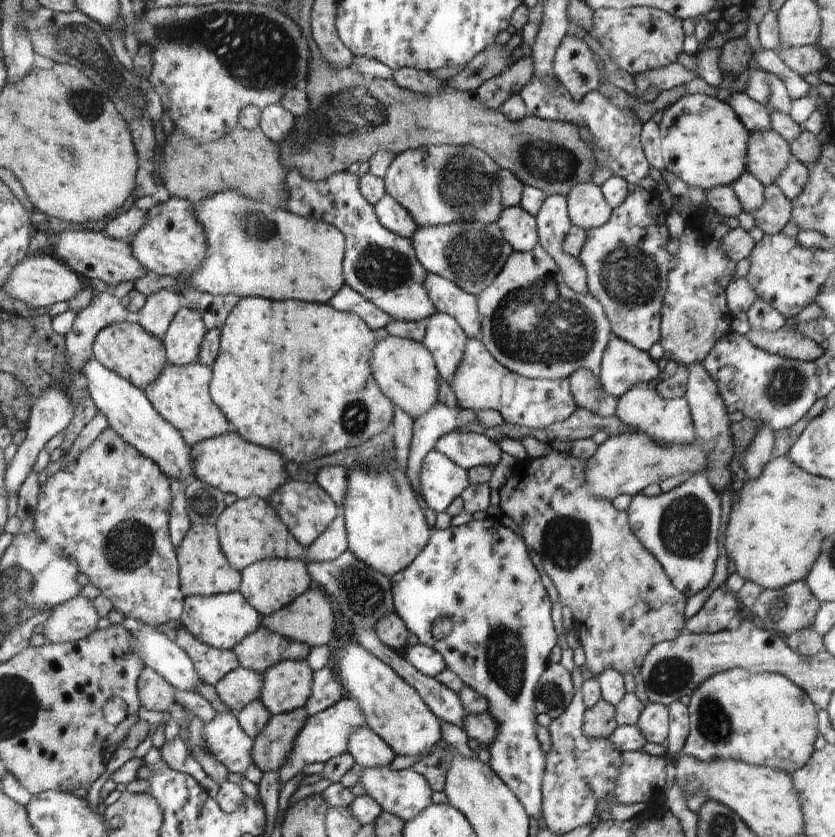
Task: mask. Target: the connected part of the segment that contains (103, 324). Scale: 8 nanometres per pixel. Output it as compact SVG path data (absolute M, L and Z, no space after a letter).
M112 290L99 292L92 305L79 314L74 330L66 336L68 364L74 368L70 370L70 379L74 378L74 372L82 373L80 368L84 368L92 358L95 358L94 346L102 330L132 318L134 316L126 308L124 300L118 298Z

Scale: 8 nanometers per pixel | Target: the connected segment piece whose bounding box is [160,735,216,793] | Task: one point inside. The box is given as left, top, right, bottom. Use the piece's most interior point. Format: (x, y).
(177, 753)

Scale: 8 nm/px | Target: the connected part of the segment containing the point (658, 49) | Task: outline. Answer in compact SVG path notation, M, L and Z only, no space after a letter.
M634 6L624 11L602 8L594 11L594 28L589 34L610 54L618 68L634 76L646 70L664 68L678 58L684 42L680 20L656 8Z

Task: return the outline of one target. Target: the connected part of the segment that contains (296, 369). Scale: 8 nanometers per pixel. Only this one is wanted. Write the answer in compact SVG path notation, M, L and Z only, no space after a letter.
M239 298L221 329L218 356L212 364L212 401L240 436L251 444L282 453L287 461L304 463L358 447L372 436L379 436L392 422L395 410L371 372L376 338L366 324L362 317L336 311L330 303Z

